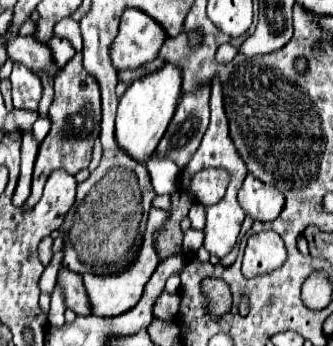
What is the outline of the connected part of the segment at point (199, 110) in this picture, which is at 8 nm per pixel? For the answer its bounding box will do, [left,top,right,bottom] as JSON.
[155,88,209,168]

